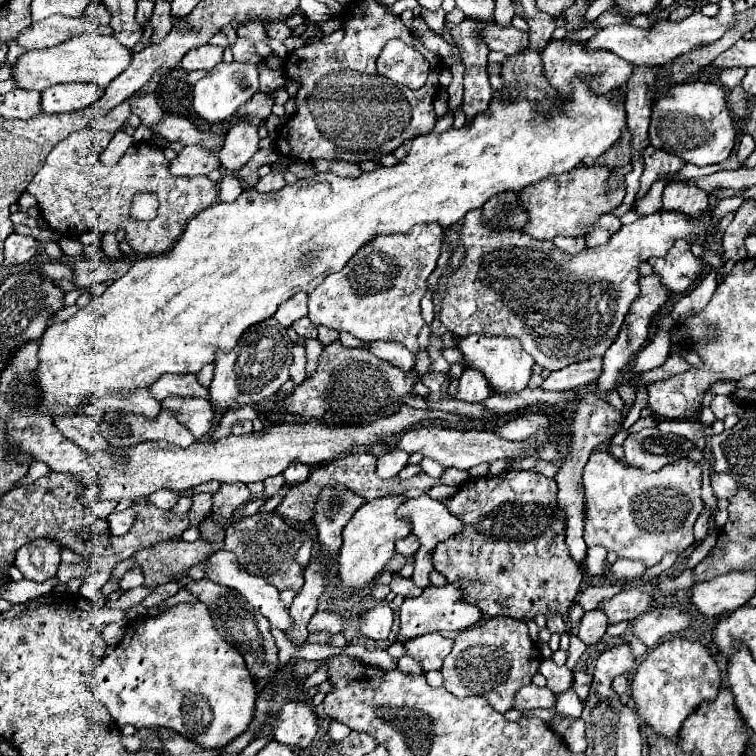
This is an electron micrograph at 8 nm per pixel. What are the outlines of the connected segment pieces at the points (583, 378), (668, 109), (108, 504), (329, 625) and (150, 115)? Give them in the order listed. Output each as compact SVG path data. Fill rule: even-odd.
M593 357L589 361L581 361L581 363L573 363L567 365L565 369L553 371L545 381L543 381L543 389L547 391L567 391L567 389L579 389L587 383L597 381L597 377L601 375L601 367L603 359L601 357Z
M679 83L671 85L667 93L659 95L651 109L649 141L653 147L681 157L693 165L721 163L735 147L737 127L729 113L725 91L717 83Z
M101 499L101 501L97 501L97 503L93 503L89 509L97 515L97 517L109 517L109 513L115 509L115 501L105 501L105 499Z
M315 613L307 625L309 633L339 633L343 627L343 617L337 613Z
M143 93L139 99L131 103L131 111L141 119L143 125L151 127L163 117L163 109L155 103L155 93Z

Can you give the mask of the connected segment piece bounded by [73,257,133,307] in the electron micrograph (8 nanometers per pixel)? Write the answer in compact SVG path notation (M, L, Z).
M127 257L121 259L107 259L107 261L81 261L75 263L75 273L73 273L73 283L83 291L83 295L77 299L79 307L85 307L89 303L89 285L93 283L105 283L105 281L115 281L127 273L127 269L133 263Z

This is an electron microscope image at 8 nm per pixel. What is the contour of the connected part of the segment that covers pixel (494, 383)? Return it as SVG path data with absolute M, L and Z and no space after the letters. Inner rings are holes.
M469 335L459 341L459 351L465 357L469 367L483 371L495 393L517 393L527 387L531 377L531 367L535 365L533 357L521 349L521 343L515 337L491 337L491 335Z

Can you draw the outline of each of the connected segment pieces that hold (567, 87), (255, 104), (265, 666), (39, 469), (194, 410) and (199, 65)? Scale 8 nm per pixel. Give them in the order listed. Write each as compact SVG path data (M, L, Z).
M551 39L547 43L547 47L543 49L541 53L541 59L543 59L543 65L545 65L545 75L549 77L549 83L563 95L563 97L569 97L571 95L571 83L573 79L581 79L589 85L589 91L595 93L595 95L605 95L613 89L619 89L623 87L629 77L633 75L633 63L627 63L627 61L621 61L617 55L613 53L585 53L581 49L583 43L567 43L567 41L561 41L561 39Z
M257 93L257 97L253 97L253 101L247 101L245 105L241 105L241 109L237 111L237 117L261 117L267 119L271 115L271 107L273 107L273 99L269 93Z
M189 581L185 585L185 589L189 589L201 603L207 605L207 609L213 613L215 619L215 627L217 631L225 637L225 641L229 641L237 651L241 651L249 673L255 679L263 679L263 677L271 677L277 673L279 669L279 659L277 659L277 645L271 637L269 631L269 621L265 621L265 617L261 617L259 613L253 613L253 609L249 609L249 601L245 601L245 597L241 597L241 593L233 591L233 589L225 589L223 585L217 585L213 581Z
M35 461L35 463L31 465L31 469L29 469L27 477L25 477L25 479L21 479L21 481L19 481L16 486L23 486L29 485L29 483L35 483L37 479L45 477L47 473L49 473L49 467L47 467L45 463L41 463L41 461Z
M169 397L161 403L163 409L171 409L177 411L177 421L181 421L191 433L193 437L199 441L203 439L215 419L213 407L207 399L181 399L181 397Z
M203 45L203 47L195 47L191 49L183 59L181 59L181 67L185 71L197 71L197 69L205 69L211 71L217 63L223 61L223 47L213 47L213 45Z

